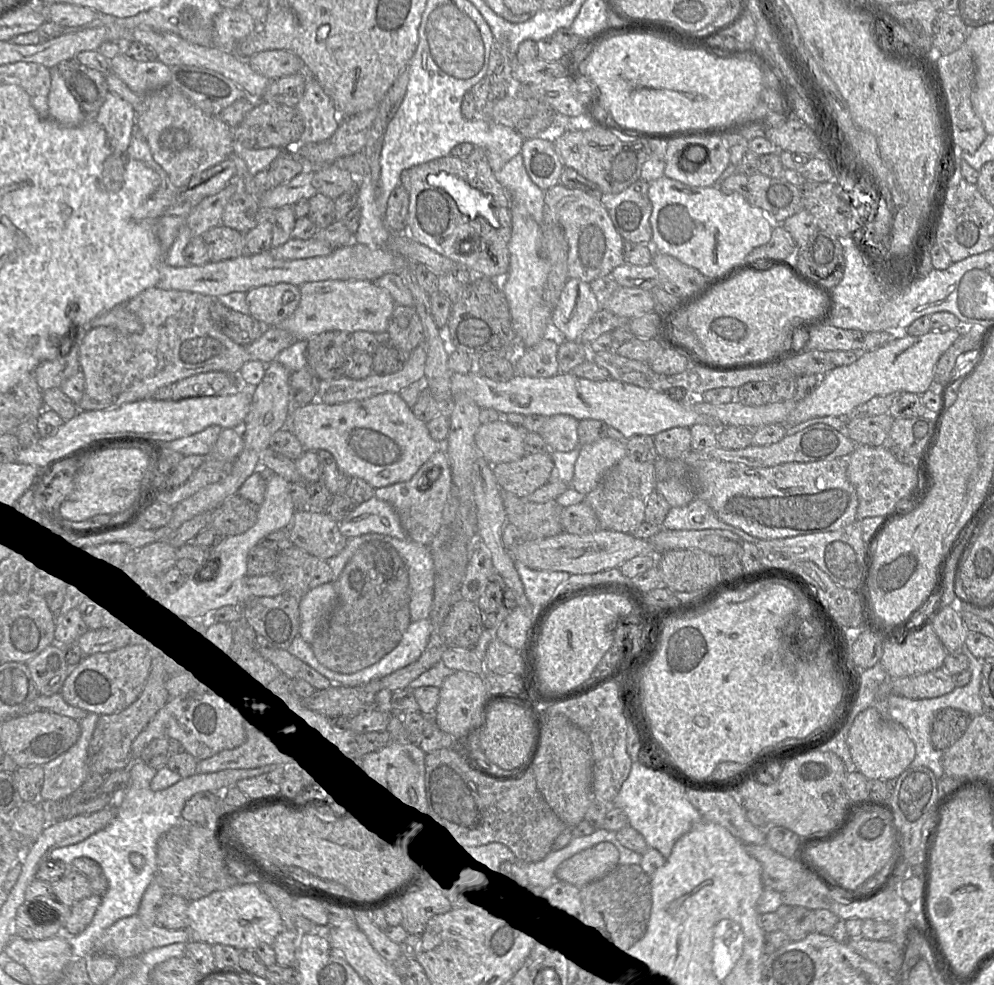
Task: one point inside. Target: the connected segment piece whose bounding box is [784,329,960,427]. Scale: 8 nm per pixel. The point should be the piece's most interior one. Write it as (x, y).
(906, 364)

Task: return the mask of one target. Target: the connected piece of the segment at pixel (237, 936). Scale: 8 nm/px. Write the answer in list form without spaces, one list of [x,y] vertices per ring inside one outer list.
[[[239,883],[195,901],[189,901],[188,927],[190,941],[228,945],[239,950],[255,950],[260,944],[273,945],[286,921],[272,905],[257,883]]]

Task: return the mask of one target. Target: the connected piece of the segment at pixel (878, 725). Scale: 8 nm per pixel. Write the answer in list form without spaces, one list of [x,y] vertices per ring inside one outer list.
[[[869,707],[855,718],[847,737],[854,769],[868,780],[895,780],[913,761],[916,748],[905,728],[892,719],[884,719],[875,707]]]

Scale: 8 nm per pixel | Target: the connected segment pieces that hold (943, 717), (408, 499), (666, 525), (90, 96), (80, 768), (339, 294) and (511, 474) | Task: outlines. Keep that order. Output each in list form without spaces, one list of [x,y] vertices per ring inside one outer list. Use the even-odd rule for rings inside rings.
[[[954,708],[938,711],[931,726],[931,742],[935,749],[946,751],[966,731],[972,717]]]
[[[439,449],[420,466],[410,480],[376,488],[374,489],[374,496],[389,503],[394,508],[407,537],[428,546],[440,529],[443,509],[451,489],[452,473],[449,460],[444,450]],[[432,467],[439,467],[441,474],[429,490],[421,490],[421,487],[426,484],[428,476],[433,473],[428,471]]]
[[[693,499],[683,507],[670,508],[660,528],[665,530],[720,529],[738,535],[745,542],[757,543],[757,538],[721,521],[711,507],[701,499]]]
[[[75,59],[62,61],[56,68],[86,118],[95,119],[109,93],[105,75]]]
[[[88,713],[80,720],[81,733],[77,742],[66,752],[42,765],[44,781],[39,793],[43,803],[56,803],[70,796],[89,777],[87,751],[100,716]]]
[[[322,280],[322,281],[306,282],[300,286],[300,293],[301,293],[301,298],[296,310],[286,319],[280,322],[278,325],[275,325],[276,327],[280,327],[281,329],[284,329],[289,333],[291,333],[296,340],[307,341],[309,338],[311,338],[314,335],[317,335],[322,332],[330,331],[330,330],[341,330],[348,333],[353,333],[356,331],[369,331],[372,333],[385,332],[387,331],[388,321],[392,314],[393,308],[396,304],[394,299],[392,298],[392,296],[387,290],[378,286],[373,281],[366,281],[366,280]]]
[[[527,453],[517,461],[493,466],[493,473],[501,490],[527,497],[548,482],[553,467],[551,453]]]

